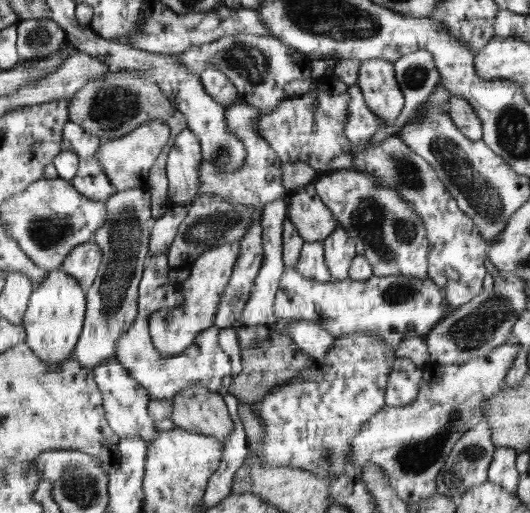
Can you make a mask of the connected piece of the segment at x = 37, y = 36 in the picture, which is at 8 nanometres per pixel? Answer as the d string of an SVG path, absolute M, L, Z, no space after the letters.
M50 17L16 24L19 65L45 60L65 43L65 30Z

